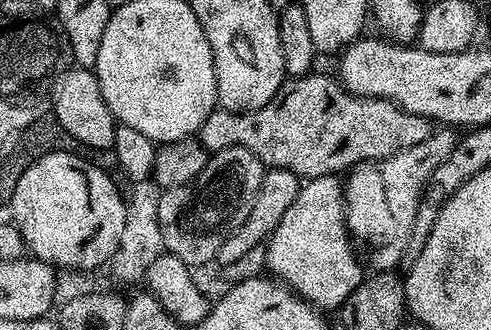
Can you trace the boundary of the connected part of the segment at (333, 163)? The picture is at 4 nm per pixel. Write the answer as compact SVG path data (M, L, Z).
M314 71L306 73L304 77L286 80L281 90L256 111L236 113L220 107L214 109L201 125L199 140L210 155L231 147L243 147L268 168L286 169L296 177L308 179L341 175L364 161L387 159L407 147L423 143L423 139L427 139L427 135L431 135L434 128L434 122L429 118L415 115L399 107L394 101L382 97L359 97L350 93L336 76L328 77L325 73Z

